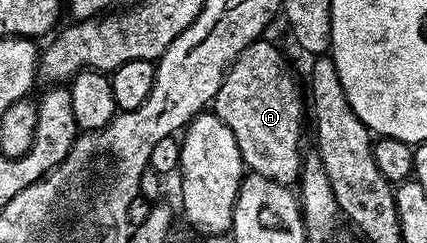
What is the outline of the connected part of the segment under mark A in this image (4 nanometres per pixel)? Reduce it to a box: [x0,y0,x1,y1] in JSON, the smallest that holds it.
[212,39,304,186]

